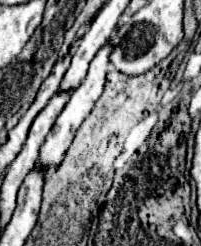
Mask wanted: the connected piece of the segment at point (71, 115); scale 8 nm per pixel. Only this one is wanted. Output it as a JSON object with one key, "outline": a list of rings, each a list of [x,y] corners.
{"outline":[[[105,44],[105,46],[97,52],[97,56],[95,56],[95,60],[91,62],[89,72],[87,72],[87,76],[85,76],[81,88],[77,88],[77,90],[71,94],[67,106],[65,106],[63,112],[59,114],[59,118],[57,118],[57,122],[53,124],[53,128],[51,128],[51,132],[49,132],[49,136],[47,136],[47,140],[45,140],[45,144],[41,146],[37,164],[43,166],[45,172],[57,168],[57,166],[63,162],[65,152],[67,152],[67,148],[71,146],[71,142],[73,142],[73,138],[75,138],[75,132],[79,130],[79,126],[83,124],[83,120],[85,120],[87,114],[91,112],[93,104],[99,100],[99,96],[101,96],[101,92],[103,92],[103,86],[105,86],[105,74],[107,74],[107,66],[109,66],[109,54],[111,54],[111,44]]]}

